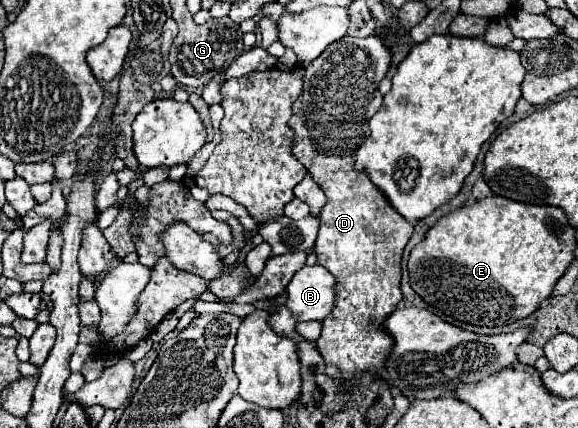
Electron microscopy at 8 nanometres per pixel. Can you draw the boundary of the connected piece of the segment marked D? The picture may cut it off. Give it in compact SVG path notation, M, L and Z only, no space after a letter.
M344 36L338 44L330 44L322 56L310 62L304 68L304 88L298 100L292 104L292 118L288 126L294 130L292 152L298 162L304 164L312 180L324 190L328 204L320 216L320 230L314 252L318 256L318 264L328 268L336 276L336 302L330 312L322 320L322 332L316 340L316 348L326 362L326 372L332 378L352 378L356 372L370 372L378 376L378 370L384 368L386 356L390 352L390 336L382 330L384 318L396 308L402 300L400 294L400 260L402 250L412 236L412 224L408 224L394 208L390 208L388 200L382 192L368 180L368 176L358 174L354 168L356 150L366 142L370 130L368 122L382 106L382 94L378 84L390 70L392 54L382 44L380 38L350 38Z

